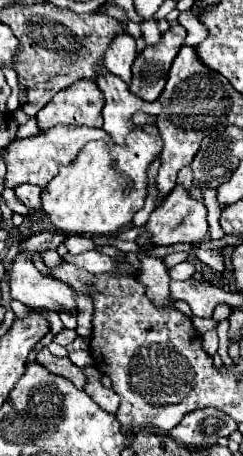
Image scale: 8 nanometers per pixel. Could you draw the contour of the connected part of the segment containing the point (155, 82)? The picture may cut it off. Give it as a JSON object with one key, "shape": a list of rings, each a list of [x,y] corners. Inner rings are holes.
{"shape":[[[181,24],[171,26],[157,46],[145,48],[133,62],[131,92],[141,100],[153,102],[159,98],[169,66],[187,38],[187,30]]]}

